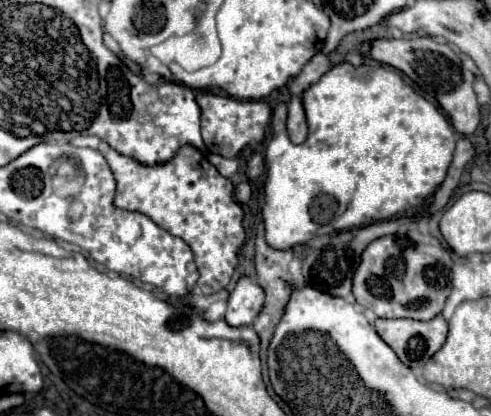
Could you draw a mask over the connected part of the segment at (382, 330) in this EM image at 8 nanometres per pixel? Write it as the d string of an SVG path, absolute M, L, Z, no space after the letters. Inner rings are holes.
M442 315L432 321L376 319L376 333L408 367L422 367L446 341L448 325Z

